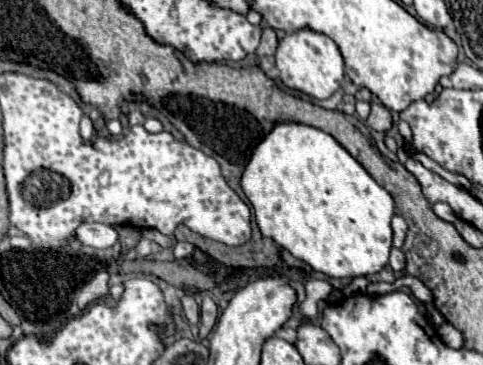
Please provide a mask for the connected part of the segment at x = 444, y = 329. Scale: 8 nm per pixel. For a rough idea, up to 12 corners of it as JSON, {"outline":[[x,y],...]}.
{"outline":[[450,323],[438,329],[446,345],[460,349],[462,335]]}

